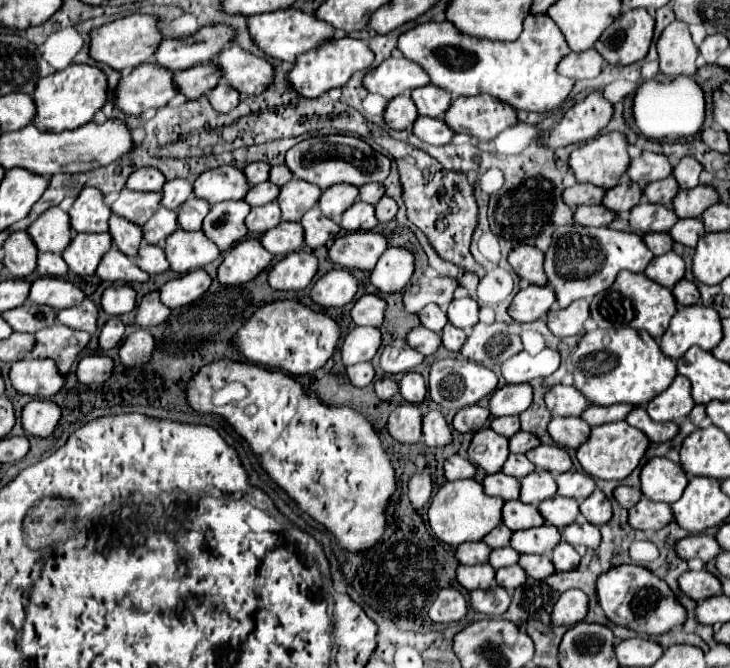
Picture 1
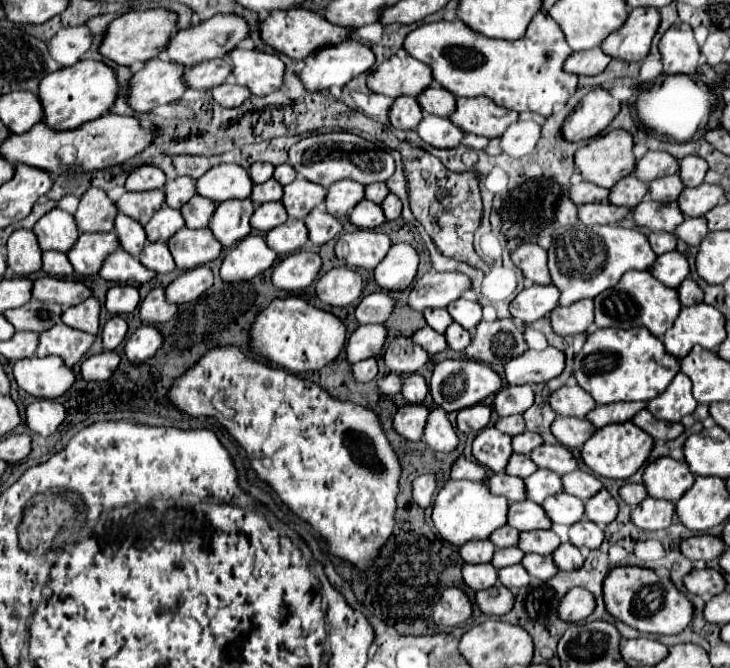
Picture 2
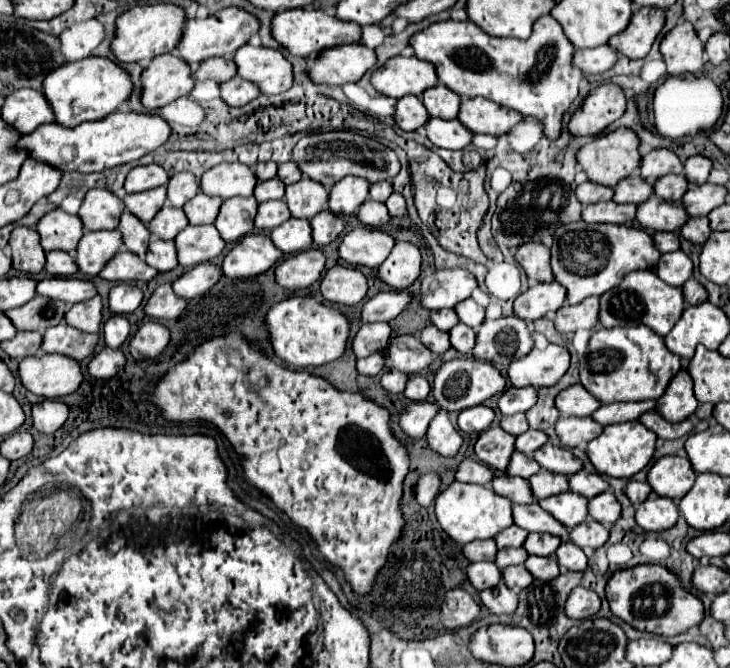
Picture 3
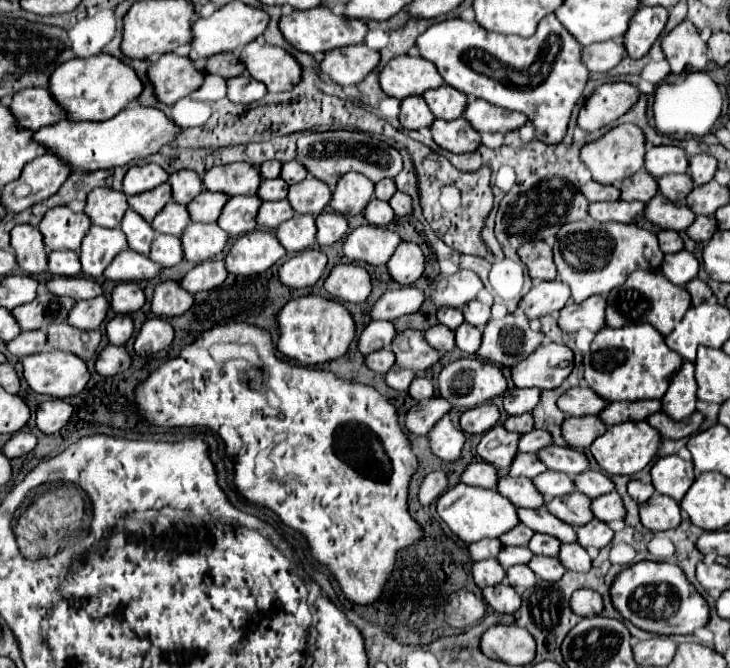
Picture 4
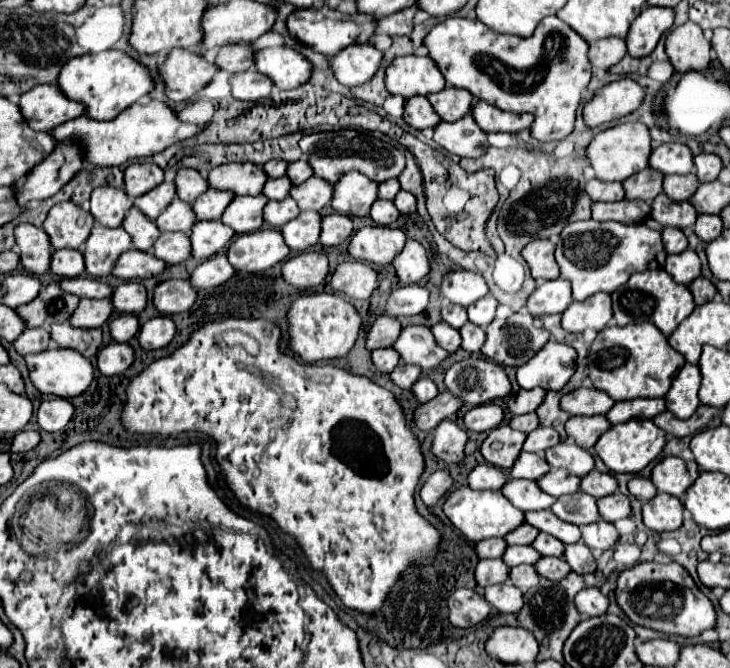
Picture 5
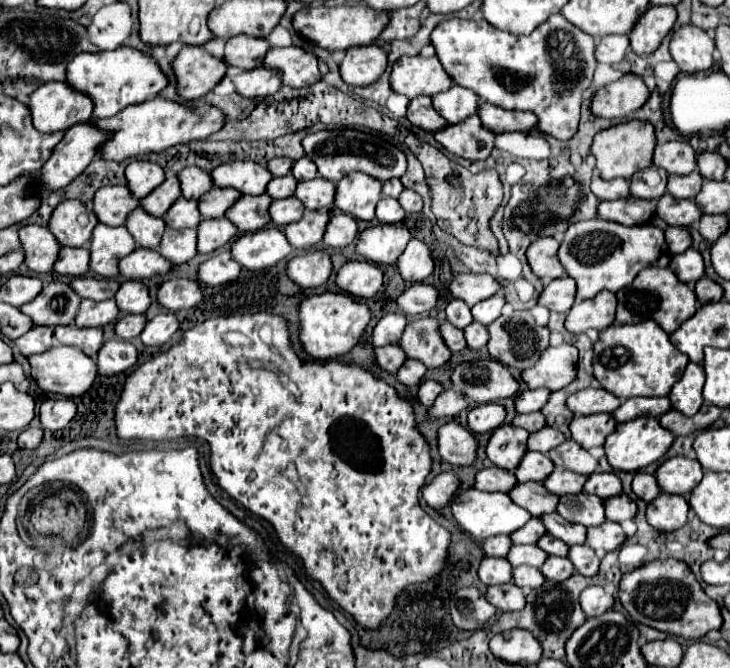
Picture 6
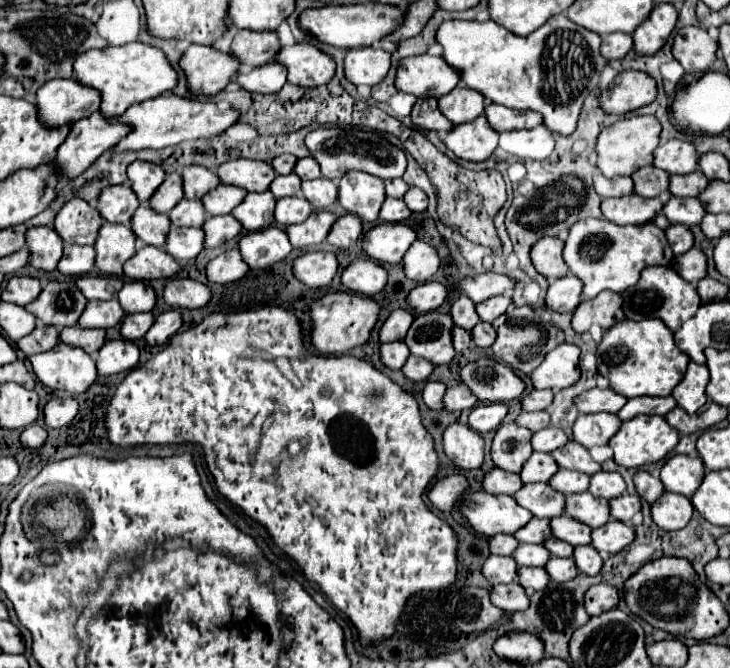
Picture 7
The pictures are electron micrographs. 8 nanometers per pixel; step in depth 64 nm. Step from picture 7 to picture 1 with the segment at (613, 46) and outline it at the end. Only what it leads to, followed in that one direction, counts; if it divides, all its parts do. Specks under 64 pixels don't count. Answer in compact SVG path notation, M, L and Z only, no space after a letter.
M590 48L580 54L570 52L558 64L558 72L572 80L586 80L586 78L596 78L602 70L602 64L604 64L602 56L598 56L598 52L594 52L594 48Z

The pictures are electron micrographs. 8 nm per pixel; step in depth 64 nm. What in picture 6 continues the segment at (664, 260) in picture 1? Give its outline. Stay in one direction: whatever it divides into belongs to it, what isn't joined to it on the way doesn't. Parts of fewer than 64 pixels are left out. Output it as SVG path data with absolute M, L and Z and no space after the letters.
M688 248L682 254L670 256L670 264L668 268L678 276L680 282L684 284L694 284L696 280L700 280L704 276L704 262L698 250Z

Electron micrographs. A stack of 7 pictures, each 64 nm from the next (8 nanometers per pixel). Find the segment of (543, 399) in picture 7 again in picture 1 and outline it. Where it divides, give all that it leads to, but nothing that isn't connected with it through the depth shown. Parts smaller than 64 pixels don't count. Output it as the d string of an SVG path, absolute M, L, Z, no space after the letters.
M504 384L490 396L490 414L492 416L520 414L530 404L532 404L530 384Z

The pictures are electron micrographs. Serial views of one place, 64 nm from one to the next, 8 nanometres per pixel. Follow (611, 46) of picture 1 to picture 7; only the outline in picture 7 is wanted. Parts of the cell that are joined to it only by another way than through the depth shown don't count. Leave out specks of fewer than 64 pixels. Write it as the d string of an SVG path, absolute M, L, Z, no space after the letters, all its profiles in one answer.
M656 4L650 16L634 30L634 50L638 54L656 54L678 20L678 10L674 4Z

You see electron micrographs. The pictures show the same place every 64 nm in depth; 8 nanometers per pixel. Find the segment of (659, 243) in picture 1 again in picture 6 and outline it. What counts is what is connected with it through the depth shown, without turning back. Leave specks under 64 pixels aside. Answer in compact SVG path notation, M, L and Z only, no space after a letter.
M668 226L668 228L666 228L666 244L668 244L670 254L680 254L680 252L684 252L686 248L690 248L692 238L690 238L690 234L688 234L686 228Z

